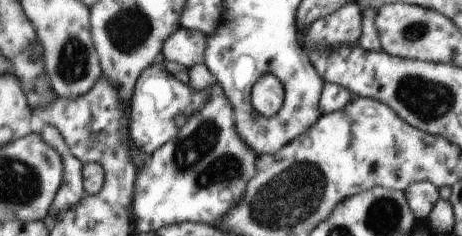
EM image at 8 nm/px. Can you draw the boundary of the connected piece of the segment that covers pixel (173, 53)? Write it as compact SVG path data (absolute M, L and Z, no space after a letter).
M179 27L162 46L161 58L190 69L205 61L206 35Z

